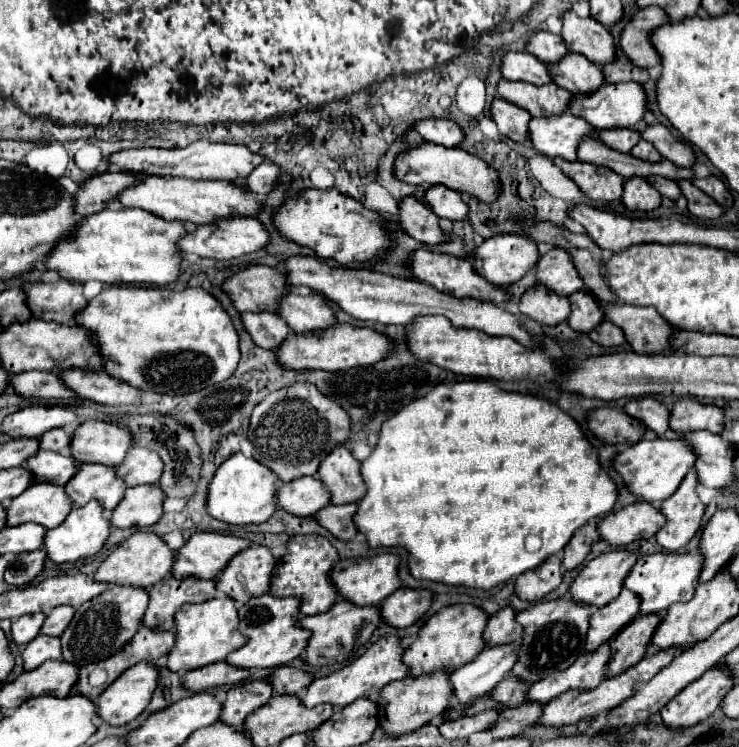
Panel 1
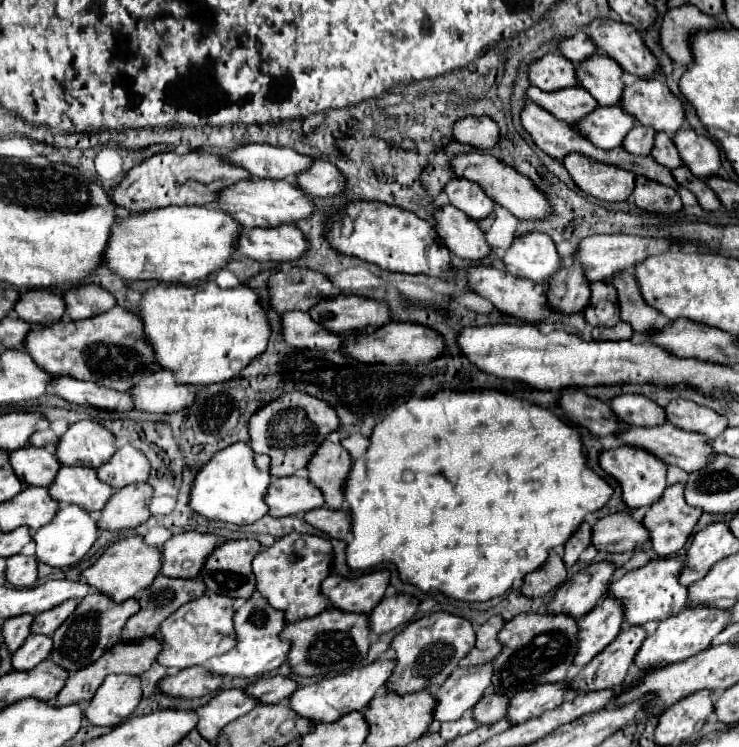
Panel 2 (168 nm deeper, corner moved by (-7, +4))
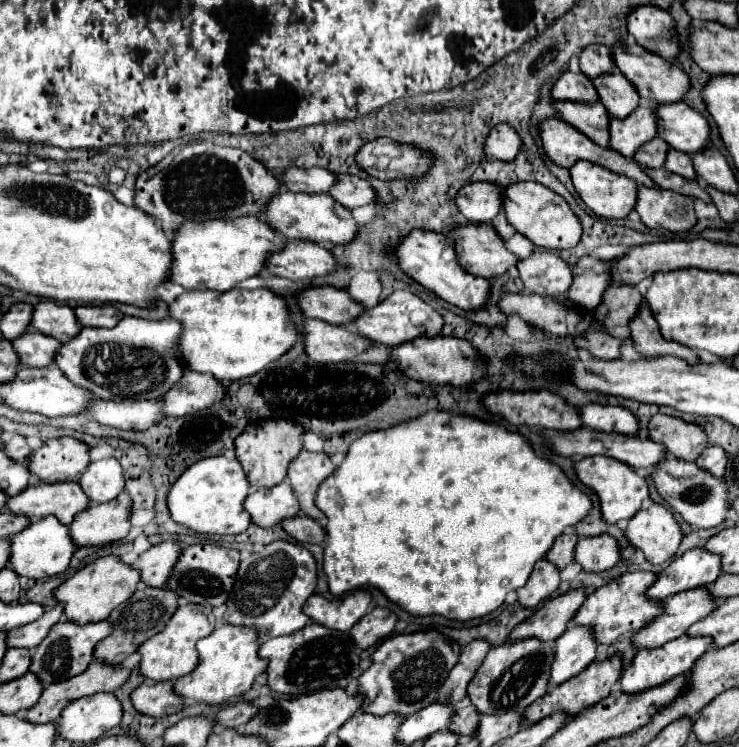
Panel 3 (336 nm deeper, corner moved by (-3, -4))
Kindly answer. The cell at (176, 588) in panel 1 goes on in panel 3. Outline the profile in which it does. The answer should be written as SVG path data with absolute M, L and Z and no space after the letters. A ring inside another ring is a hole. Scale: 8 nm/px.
M144 588L140 592L134 592L124 604L116 606L108 616L112 632L104 640L100 640L100 644L96 644L94 658L110 666L122 664L124 658L128 658L138 650L138 644L142 644L144 640L148 640L150 636L154 636L164 628L168 618L172 618L172 614L176 612L176 606L178 606L178 596L166 588Z

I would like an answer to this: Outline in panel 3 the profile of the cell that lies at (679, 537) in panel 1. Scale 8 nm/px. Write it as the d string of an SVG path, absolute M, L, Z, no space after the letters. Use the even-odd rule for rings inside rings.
M652 504L630 518L624 536L632 548L644 554L648 562L664 564L678 550L682 530L668 508Z

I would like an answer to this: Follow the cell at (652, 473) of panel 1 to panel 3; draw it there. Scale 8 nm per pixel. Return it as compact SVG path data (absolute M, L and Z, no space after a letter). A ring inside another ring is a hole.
M590 456L590 458L582 458L580 462L574 464L574 472L578 476L578 480L594 490L600 498L600 512L602 512L602 518L604 522L608 524L616 524L618 520L622 518L632 518L642 502L648 498L648 484L642 476L638 476L630 466L618 462L618 460L612 460L608 456Z

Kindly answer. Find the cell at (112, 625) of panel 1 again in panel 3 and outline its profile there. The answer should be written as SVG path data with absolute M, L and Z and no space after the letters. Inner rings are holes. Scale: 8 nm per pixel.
M60 620L58 624L54 624L48 632L48 636L30 650L30 672L38 676L40 682L44 684L52 684L52 682L60 682L66 680L70 676L76 676L80 672L84 672L84 668L88 668L88 664L94 660L92 652L94 646L108 636L110 632L110 624L108 622L94 622L94 624L86 624L86 626L78 626L74 622L68 620Z

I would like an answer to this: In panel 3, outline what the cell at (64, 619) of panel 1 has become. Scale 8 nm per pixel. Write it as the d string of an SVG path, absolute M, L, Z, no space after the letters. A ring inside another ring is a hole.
M56 604L48 608L44 616L40 616L40 620L34 620L30 624L24 624L8 632L6 644L12 648L36 648L36 644L40 644L40 640L44 640L48 630L60 620L60 616L62 616L62 606Z

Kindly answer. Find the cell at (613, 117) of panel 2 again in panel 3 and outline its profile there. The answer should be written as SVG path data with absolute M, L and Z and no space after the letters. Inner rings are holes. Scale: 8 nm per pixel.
M636 108L624 120L610 120L610 144L612 150L632 158L640 146L658 136L656 108Z

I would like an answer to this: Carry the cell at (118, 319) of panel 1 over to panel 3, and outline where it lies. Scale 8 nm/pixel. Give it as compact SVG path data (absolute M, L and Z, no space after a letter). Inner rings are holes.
M234 288L230 292L188 290L170 304L170 318L180 320L184 326L184 332L178 342L178 356L184 362L184 368L214 374L222 382L234 382L264 370L270 362L278 360L284 352L292 350L294 344L300 340L298 326L290 316L286 300L280 294L270 292L266 288L256 288L250 292L240 288Z

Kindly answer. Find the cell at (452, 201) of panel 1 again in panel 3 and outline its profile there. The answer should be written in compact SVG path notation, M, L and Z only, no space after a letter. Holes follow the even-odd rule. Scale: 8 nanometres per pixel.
M470 182L458 192L456 204L470 222L490 222L504 206L504 192L494 182Z

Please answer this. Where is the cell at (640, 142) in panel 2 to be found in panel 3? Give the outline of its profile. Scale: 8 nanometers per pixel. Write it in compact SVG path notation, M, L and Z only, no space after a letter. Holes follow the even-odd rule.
M656 138L656 140L650 140L648 144L644 144L644 148L640 148L640 152L636 152L634 160L640 164L640 166L648 166L648 168L662 168L664 162L666 162L666 154L668 154L670 146Z

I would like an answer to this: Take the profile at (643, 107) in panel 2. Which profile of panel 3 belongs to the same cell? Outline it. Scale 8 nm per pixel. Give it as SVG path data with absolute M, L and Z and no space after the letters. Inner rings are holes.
M686 102L658 106L656 116L660 116L660 138L668 140L670 148L692 154L710 146L708 120Z

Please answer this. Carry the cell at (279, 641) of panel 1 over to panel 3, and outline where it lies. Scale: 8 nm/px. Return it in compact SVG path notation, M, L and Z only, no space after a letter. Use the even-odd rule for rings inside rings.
M224 624L214 630L210 636L202 638L196 644L198 650L198 666L174 680L174 692L182 700L196 700L202 704L226 704L236 696L242 696L250 690L254 678L266 670L266 660L258 656L258 642L254 628L236 628L232 624Z

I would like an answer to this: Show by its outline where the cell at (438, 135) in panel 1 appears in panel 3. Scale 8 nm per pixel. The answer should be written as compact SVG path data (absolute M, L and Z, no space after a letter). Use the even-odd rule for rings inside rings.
M498 124L488 134L484 148L486 148L484 152L488 152L488 156L492 158L514 160L522 148L522 138L510 124Z

